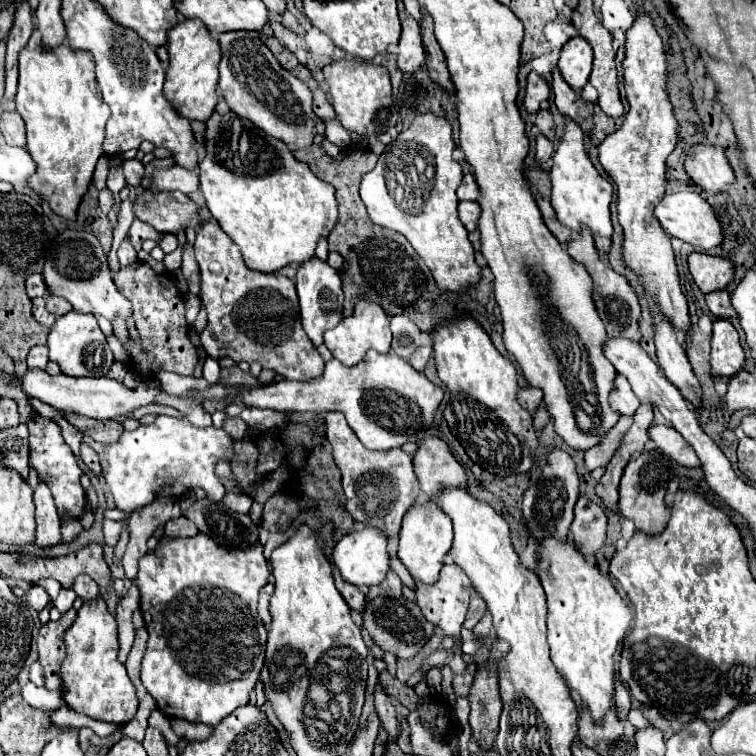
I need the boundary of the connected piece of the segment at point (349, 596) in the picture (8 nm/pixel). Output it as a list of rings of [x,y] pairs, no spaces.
[[[332,564],[332,568],[334,568],[334,582],[336,582],[338,592],[344,596],[344,600],[348,602],[348,606],[350,606],[352,610],[362,610],[362,604],[366,604],[366,596],[358,590],[358,586],[348,584],[348,582],[340,576],[340,572],[336,570],[336,564]]]

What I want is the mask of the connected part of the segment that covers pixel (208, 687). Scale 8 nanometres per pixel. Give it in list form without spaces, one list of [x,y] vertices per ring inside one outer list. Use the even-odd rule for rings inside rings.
[[[198,532],[192,538],[180,538],[180,540],[160,540],[160,544],[156,546],[154,552],[148,552],[146,556],[140,558],[138,562],[138,576],[134,578],[134,584],[140,588],[140,610],[144,616],[144,624],[146,630],[150,634],[148,640],[148,648],[142,660],[142,684],[144,688],[154,696],[154,700],[158,702],[158,708],[170,716],[170,718],[182,718],[182,720],[192,720],[192,722],[202,722],[208,726],[218,724],[222,718],[226,718],[228,714],[232,714],[238,706],[244,706],[250,698],[250,692],[260,676],[262,664],[264,664],[264,650],[266,650],[266,628],[256,612],[256,602],[258,602],[258,592],[260,588],[266,584],[266,578],[270,574],[270,564],[262,554],[262,546],[254,544],[248,550],[226,550],[222,546],[218,546],[208,534]]]

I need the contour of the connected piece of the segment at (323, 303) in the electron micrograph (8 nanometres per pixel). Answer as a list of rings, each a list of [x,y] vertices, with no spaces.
[[[316,256],[306,260],[298,272],[296,272],[296,290],[298,290],[298,298],[300,298],[300,318],[302,318],[302,326],[308,334],[308,338],[320,346],[324,342],[322,334],[330,328],[334,328],[340,318],[342,318],[342,282],[338,272],[324,260],[318,260]]]

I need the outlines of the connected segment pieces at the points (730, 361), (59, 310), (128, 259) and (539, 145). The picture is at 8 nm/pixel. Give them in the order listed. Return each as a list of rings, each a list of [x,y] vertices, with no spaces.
[[[714,320],[714,334],[712,334],[712,376],[734,376],[744,366],[744,350],[738,342],[738,332],[728,320]]]
[[[46,294],[46,308],[50,308],[50,312],[54,312],[56,316],[66,314],[72,310],[72,304],[66,302],[66,298],[60,298],[56,294]]]
[[[124,240],[120,244],[120,248],[118,248],[118,260],[120,260],[122,268],[126,268],[126,266],[130,266],[134,262],[134,248],[132,248],[132,244],[128,240]]]
[[[538,134],[538,136],[536,136],[536,154],[534,154],[534,162],[536,162],[536,164],[544,164],[544,162],[552,156],[552,152],[554,152],[554,144],[552,144],[546,136]]]

